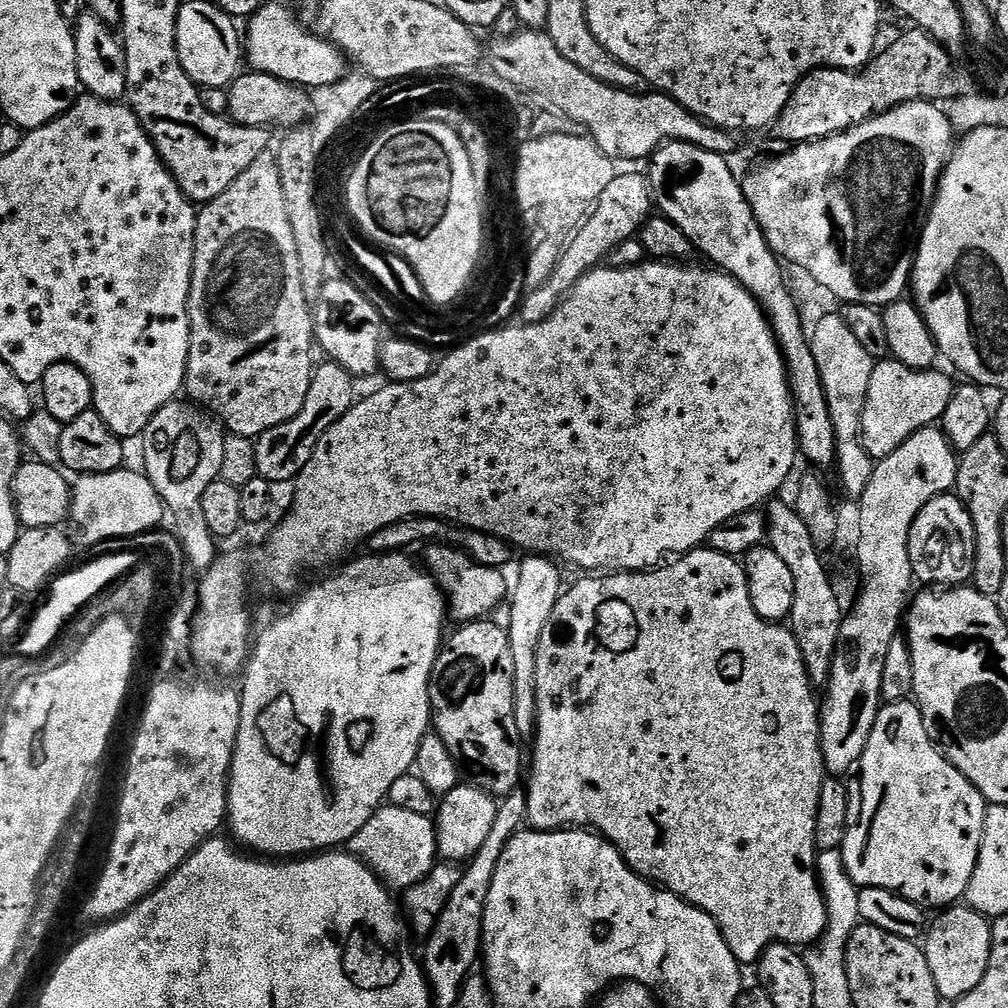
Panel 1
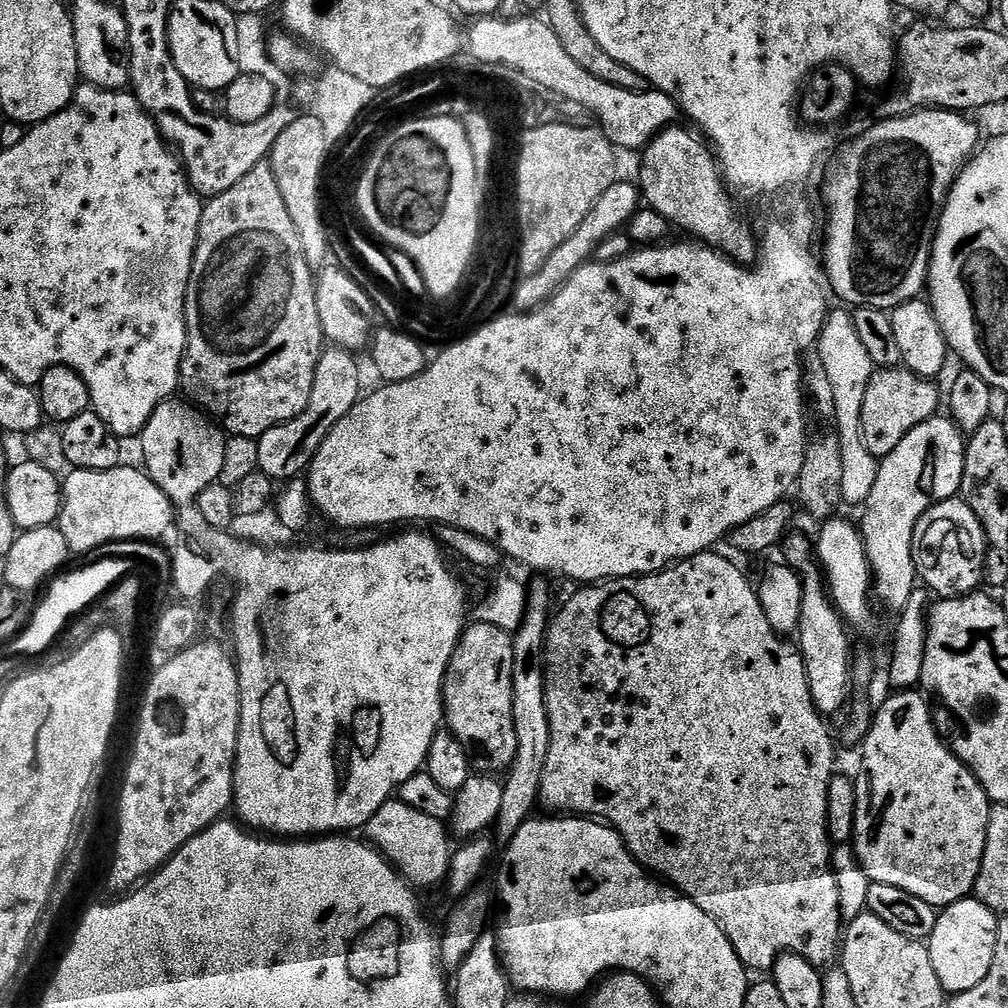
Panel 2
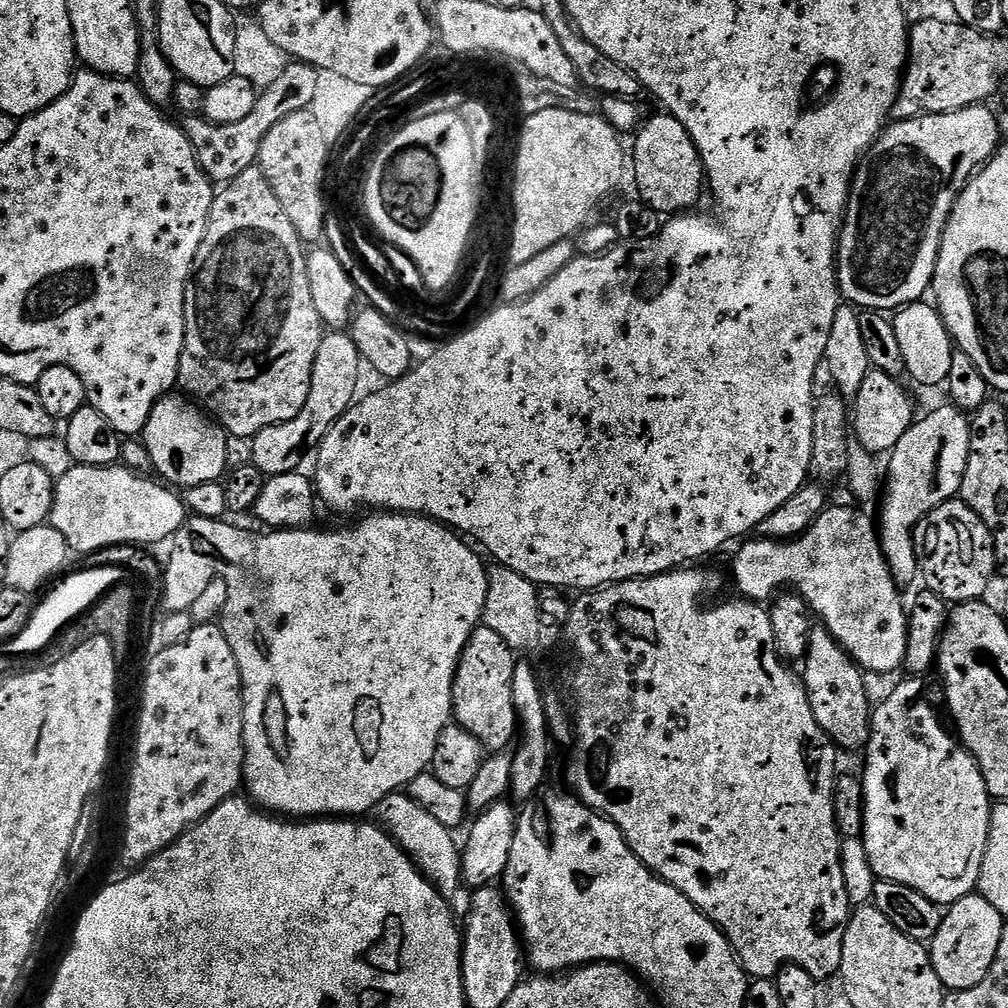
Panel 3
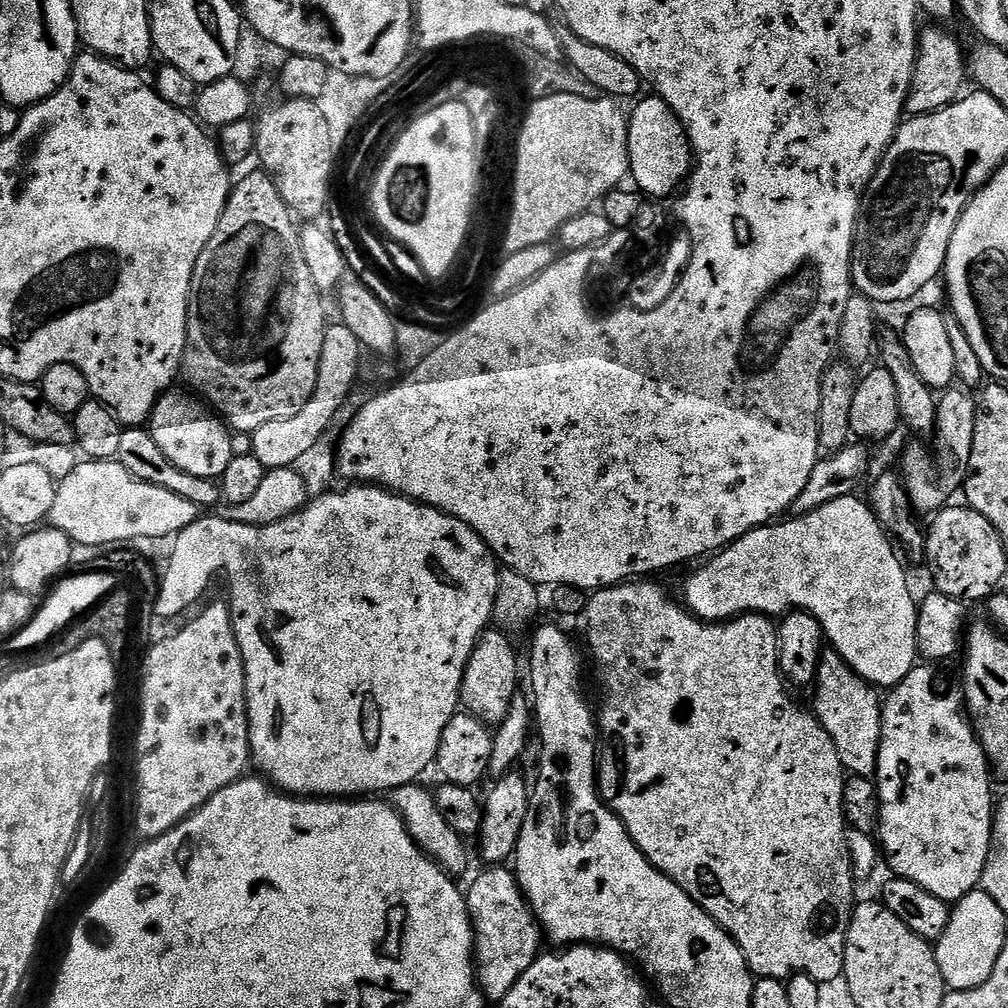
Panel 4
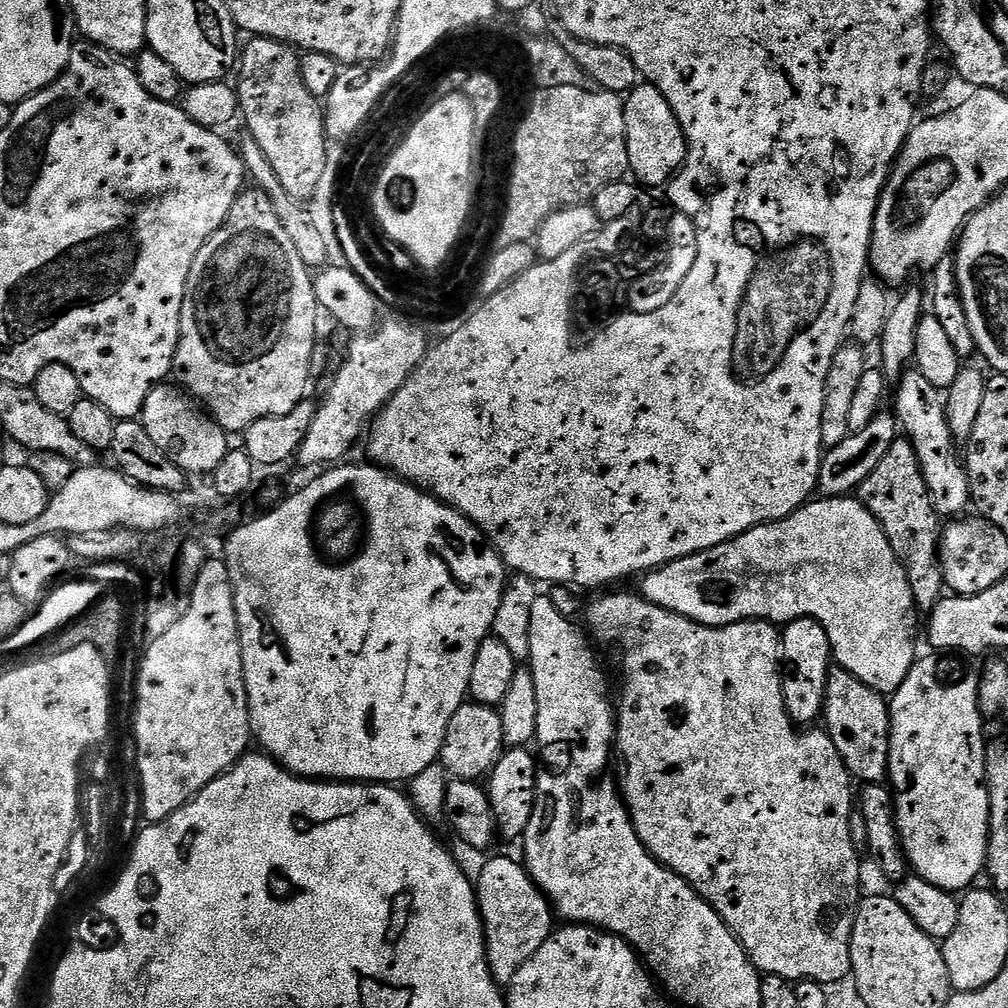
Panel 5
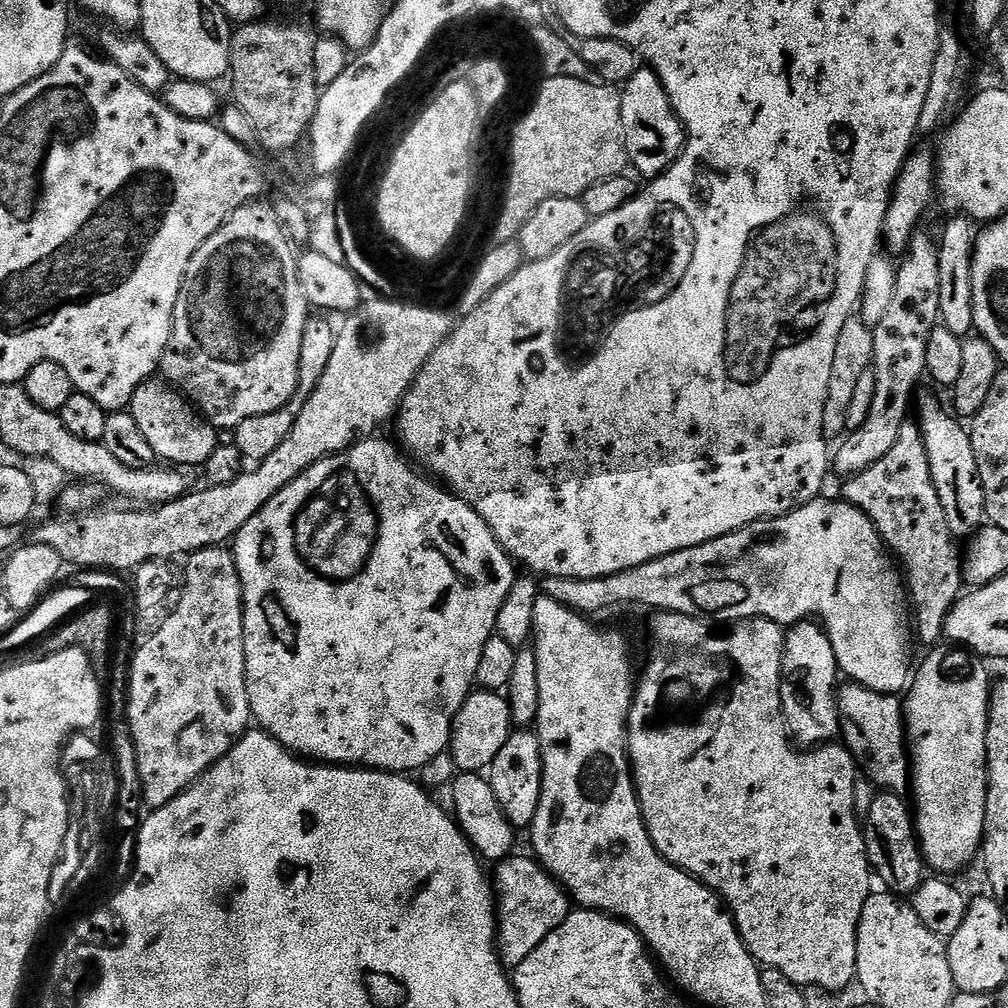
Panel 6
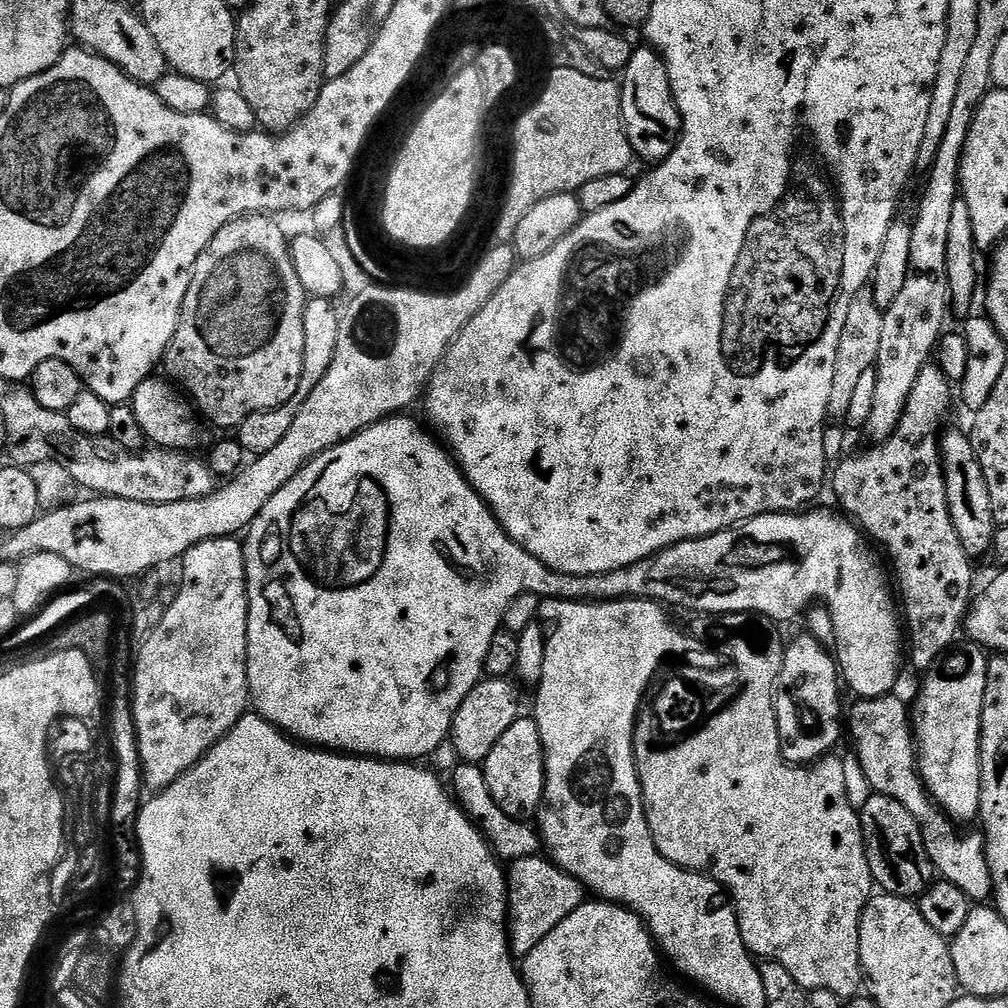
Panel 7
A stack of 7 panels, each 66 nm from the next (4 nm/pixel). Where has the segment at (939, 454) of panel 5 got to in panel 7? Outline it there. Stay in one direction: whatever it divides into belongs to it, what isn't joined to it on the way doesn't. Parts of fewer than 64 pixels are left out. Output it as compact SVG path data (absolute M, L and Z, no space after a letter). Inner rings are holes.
M956 430L947 432L941 435L940 454L951 521L954 522L954 528L958 531L959 540L968 556L979 558L993 549L998 531L990 503L990 490L987 489L981 463L974 453L971 437Z

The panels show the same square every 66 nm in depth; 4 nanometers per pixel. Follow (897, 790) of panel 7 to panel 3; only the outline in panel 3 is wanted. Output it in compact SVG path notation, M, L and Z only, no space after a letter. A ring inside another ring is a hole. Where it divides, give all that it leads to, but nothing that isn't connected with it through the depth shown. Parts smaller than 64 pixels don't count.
M823 626L813 627L808 653L802 661L804 689L810 698L810 710L818 718L818 726L836 745L837 749L856 752L867 749L872 729L873 701L868 701L865 673L844 647Z

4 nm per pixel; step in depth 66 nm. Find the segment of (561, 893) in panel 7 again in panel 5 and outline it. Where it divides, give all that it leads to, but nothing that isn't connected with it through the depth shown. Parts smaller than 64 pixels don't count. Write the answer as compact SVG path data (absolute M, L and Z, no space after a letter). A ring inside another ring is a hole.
M496 856L484 864L480 877L475 877L476 901L484 927L486 958L497 984L511 984L514 974L538 954L542 942L550 939L554 931L554 909L543 890L532 881L532 875L519 859Z

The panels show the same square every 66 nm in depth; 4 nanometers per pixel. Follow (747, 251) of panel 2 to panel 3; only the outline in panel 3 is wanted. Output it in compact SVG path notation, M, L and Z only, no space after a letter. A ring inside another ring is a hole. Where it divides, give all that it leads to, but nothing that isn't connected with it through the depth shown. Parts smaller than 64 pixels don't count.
M667 114L661 116L652 116L641 123L638 131L635 133L636 145L630 148L630 172L636 175L636 188L639 199L643 203L649 204L655 212L661 214L684 214L700 200L700 195L706 192L706 177L704 175L704 164L700 160L700 155L696 149L696 143L690 138L686 126L678 122L678 118Z

